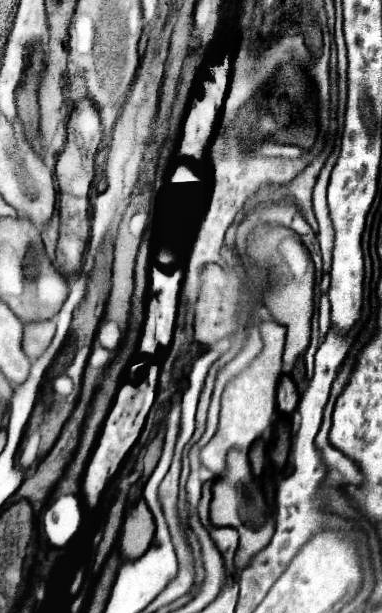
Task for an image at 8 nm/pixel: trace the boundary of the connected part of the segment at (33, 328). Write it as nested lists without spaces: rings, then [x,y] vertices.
[[[54,319],[40,321],[34,325],[24,325],[24,329],[26,329],[26,341],[24,341],[26,355],[32,361],[36,361],[52,343],[54,333],[56,333],[56,321]]]

